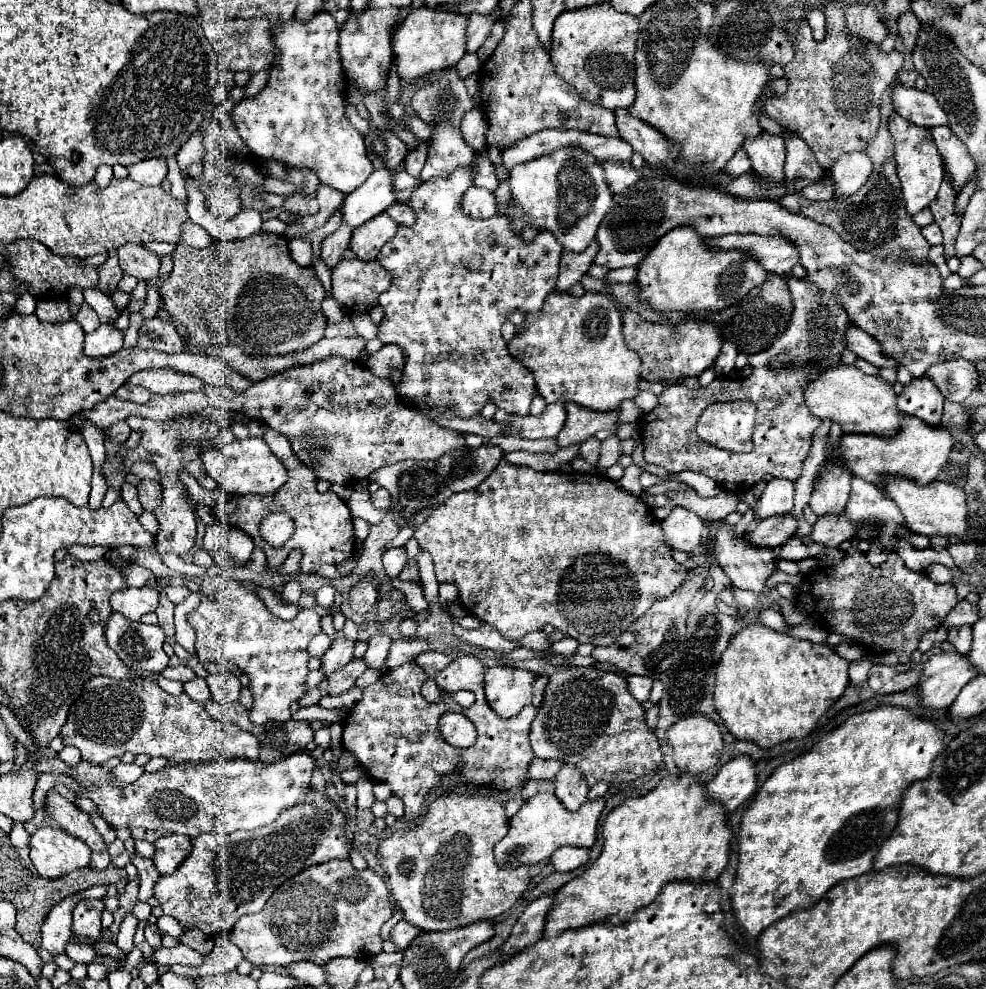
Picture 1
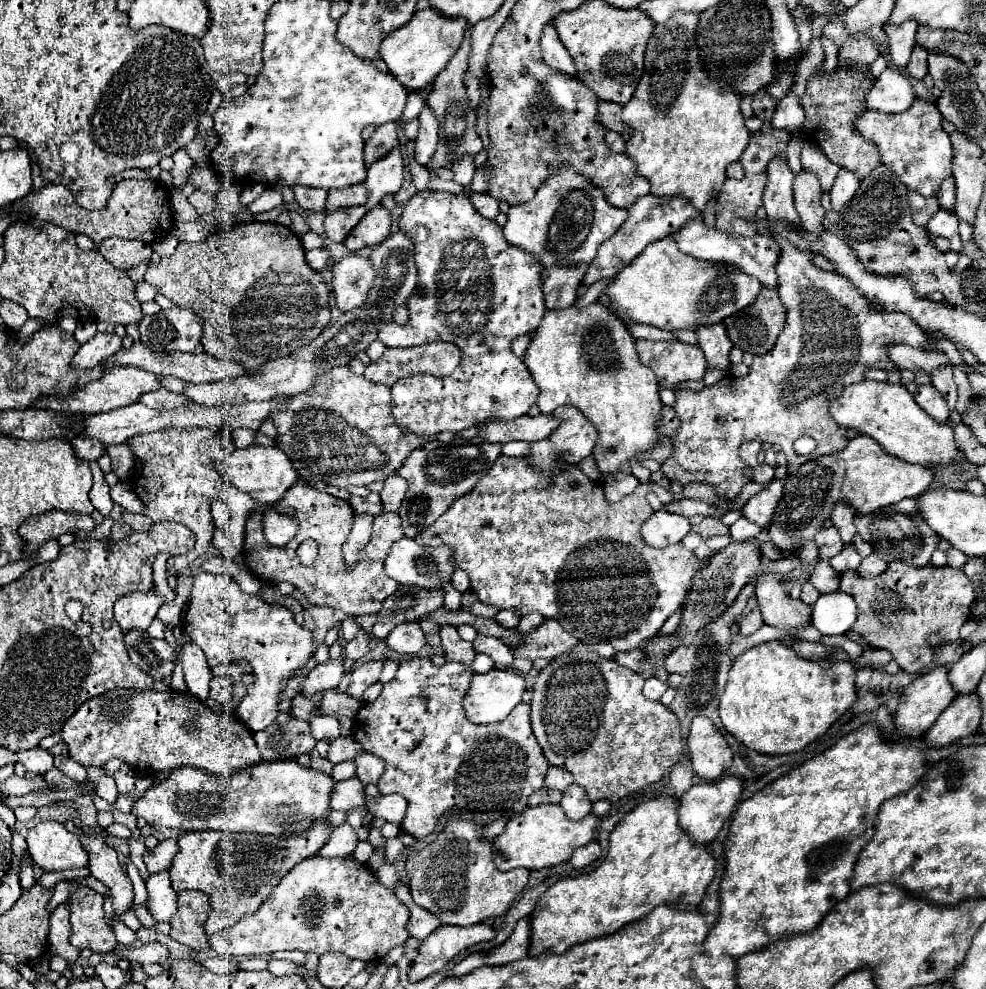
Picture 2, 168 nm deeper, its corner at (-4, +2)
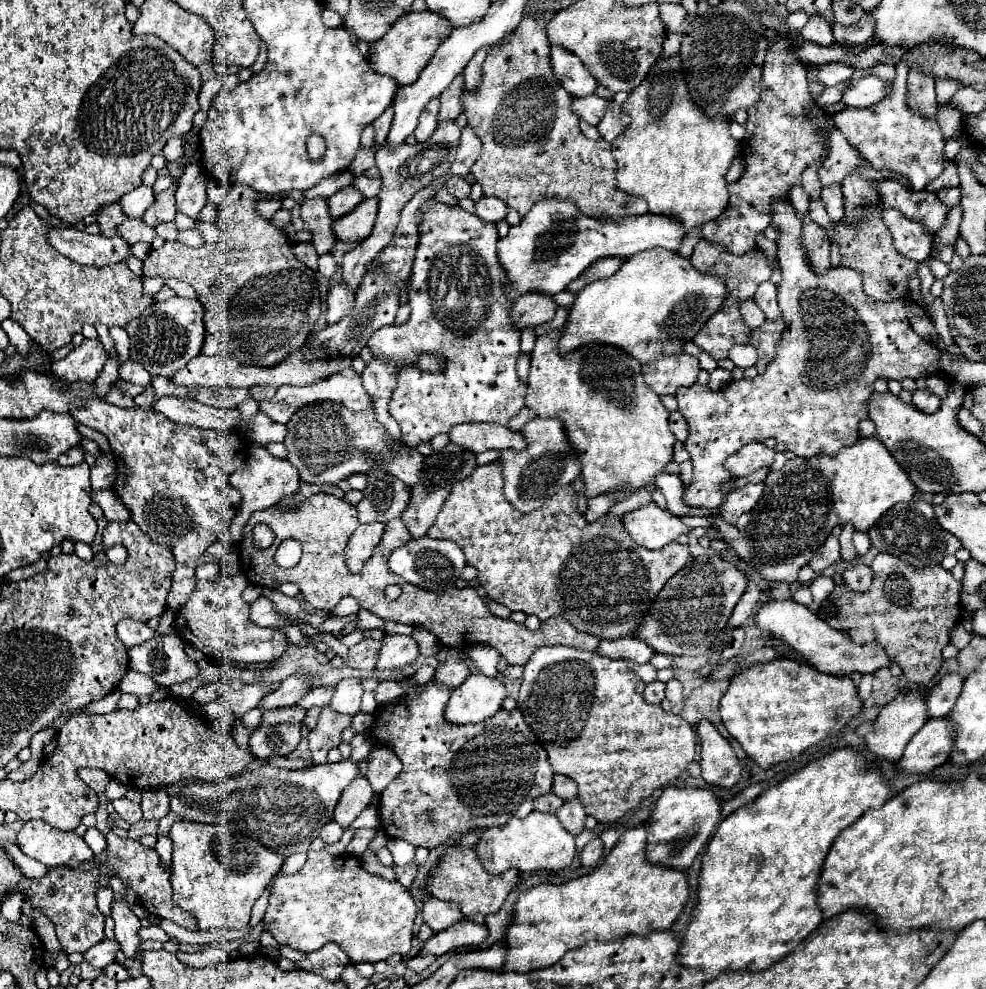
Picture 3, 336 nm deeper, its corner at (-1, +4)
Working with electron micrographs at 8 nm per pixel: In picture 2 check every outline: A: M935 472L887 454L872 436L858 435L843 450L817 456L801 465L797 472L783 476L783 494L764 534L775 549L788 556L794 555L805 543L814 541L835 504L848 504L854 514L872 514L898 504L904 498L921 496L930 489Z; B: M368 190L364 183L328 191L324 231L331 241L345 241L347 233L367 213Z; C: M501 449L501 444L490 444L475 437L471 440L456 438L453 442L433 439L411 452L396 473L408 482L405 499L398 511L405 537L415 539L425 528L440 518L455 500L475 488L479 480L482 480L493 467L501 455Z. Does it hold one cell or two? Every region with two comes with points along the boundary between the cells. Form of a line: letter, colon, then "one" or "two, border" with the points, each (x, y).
A: one
B: two, border (365, 206), (359, 204), (326, 211)
C: one

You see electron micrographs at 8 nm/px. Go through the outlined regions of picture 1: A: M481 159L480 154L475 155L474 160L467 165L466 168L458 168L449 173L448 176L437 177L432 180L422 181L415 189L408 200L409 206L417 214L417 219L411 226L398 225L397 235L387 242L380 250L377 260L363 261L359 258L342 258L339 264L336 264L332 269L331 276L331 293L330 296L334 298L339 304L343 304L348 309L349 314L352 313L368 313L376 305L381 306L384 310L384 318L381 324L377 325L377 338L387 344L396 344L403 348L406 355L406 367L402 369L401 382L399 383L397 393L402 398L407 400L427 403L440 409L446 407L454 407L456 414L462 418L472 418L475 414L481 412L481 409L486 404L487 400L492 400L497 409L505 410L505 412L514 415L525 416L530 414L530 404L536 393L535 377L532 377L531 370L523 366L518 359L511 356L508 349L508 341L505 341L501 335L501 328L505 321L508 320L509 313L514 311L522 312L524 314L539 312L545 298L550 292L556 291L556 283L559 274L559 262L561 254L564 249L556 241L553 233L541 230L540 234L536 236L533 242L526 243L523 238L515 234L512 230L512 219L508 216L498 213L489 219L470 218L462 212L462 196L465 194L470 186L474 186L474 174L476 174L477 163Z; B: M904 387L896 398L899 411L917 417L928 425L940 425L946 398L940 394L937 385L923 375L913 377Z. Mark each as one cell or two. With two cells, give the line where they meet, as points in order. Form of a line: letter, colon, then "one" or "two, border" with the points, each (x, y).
A: two, border (377, 259), (378, 263), (390, 275), (390, 285), (377, 297), (378, 304)
B: one

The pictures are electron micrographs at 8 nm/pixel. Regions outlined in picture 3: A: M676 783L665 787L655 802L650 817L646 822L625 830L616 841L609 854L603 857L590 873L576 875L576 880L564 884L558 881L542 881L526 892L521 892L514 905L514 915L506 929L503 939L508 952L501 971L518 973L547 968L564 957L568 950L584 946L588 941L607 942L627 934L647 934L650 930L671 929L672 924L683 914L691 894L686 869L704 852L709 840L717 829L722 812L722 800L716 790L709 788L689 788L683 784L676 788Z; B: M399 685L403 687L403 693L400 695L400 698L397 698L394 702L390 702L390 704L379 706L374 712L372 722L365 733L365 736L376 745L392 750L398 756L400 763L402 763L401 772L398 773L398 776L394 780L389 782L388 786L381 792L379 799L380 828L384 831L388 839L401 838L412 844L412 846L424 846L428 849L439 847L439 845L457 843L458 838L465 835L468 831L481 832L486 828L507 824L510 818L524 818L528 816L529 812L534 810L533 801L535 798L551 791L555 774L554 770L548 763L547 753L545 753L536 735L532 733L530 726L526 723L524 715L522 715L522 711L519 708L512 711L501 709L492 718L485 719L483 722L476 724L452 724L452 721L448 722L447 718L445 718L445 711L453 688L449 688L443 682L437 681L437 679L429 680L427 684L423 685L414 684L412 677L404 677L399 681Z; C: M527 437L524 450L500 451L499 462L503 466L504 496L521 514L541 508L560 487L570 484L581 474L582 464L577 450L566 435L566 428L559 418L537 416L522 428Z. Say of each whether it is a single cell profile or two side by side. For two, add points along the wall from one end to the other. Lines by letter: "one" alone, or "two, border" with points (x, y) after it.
A: two, border (647, 821), (646, 824), (649, 827), (645, 848), (647, 859), (670, 867), (685, 869)
B: one
C: one

